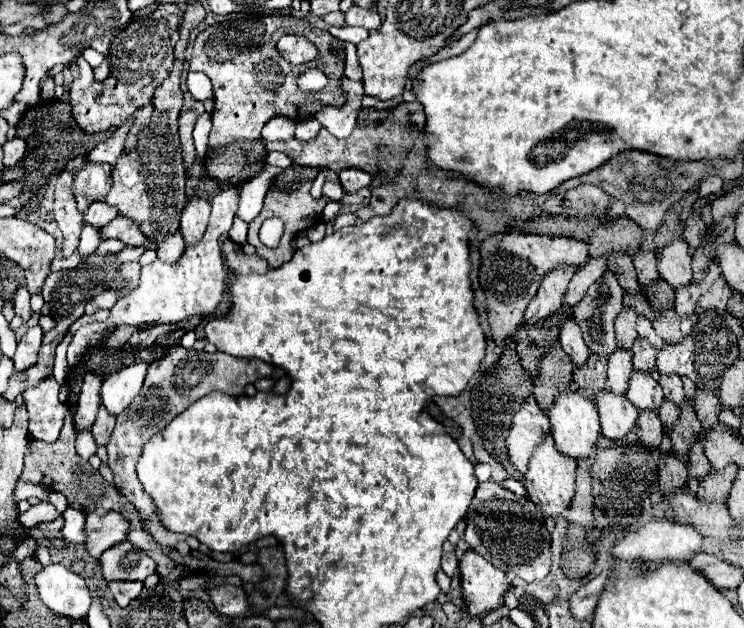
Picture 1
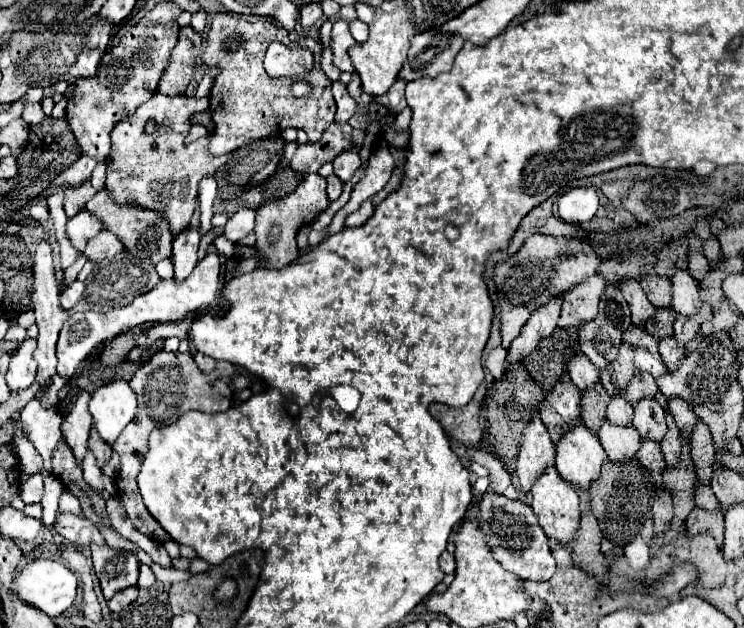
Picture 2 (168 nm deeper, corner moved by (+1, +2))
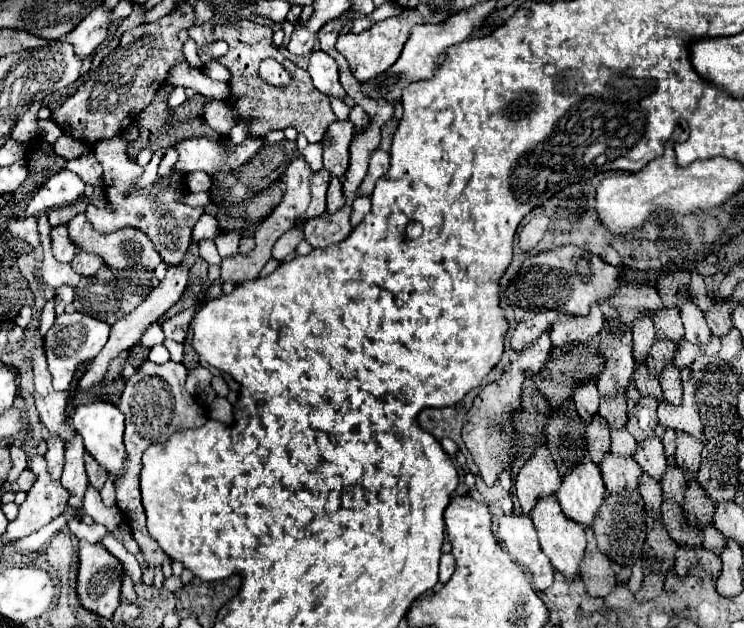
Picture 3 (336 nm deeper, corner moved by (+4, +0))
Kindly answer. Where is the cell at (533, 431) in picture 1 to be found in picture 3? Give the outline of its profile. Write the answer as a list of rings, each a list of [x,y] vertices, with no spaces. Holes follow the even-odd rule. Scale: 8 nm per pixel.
[[[540,446],[536,454],[520,468],[516,478],[516,496],[522,506],[522,514],[530,514],[540,498],[554,496],[560,488],[560,474],[546,446]]]

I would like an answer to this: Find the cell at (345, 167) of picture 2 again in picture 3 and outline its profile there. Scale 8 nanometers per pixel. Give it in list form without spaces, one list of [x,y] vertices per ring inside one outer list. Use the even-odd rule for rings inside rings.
[[[334,122],[326,130],[328,144],[324,144],[324,168],[342,178],[348,170],[348,146],[354,136],[354,126],[346,122]]]

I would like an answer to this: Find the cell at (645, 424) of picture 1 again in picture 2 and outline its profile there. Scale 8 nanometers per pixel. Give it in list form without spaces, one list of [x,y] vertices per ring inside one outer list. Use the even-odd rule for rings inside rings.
[[[647,438],[641,440],[637,458],[639,458],[641,464],[647,466],[649,470],[665,470],[665,466],[667,466],[665,460],[663,460],[663,454],[661,454],[659,444],[657,444],[657,442],[649,442]]]

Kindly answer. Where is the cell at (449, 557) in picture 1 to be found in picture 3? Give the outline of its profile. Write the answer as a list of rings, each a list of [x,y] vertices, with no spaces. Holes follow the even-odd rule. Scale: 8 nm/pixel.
[[[442,554],[442,560],[440,560],[440,582],[446,584],[450,580],[450,576],[454,574],[454,556],[452,554]]]

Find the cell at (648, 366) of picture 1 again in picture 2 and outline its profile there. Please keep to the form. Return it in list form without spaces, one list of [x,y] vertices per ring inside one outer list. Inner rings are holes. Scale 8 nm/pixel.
[[[639,372],[637,376],[631,378],[629,386],[625,388],[625,396],[627,400],[635,406],[637,398],[643,398],[643,396],[653,396],[657,392],[657,384],[655,384],[655,378],[649,374],[649,372]]]

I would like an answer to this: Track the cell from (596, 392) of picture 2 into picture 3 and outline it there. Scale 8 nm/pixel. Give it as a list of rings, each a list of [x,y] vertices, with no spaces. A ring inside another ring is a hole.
[[[594,416],[592,422],[586,426],[586,436],[588,436],[588,454],[596,466],[602,464],[606,452],[610,450],[610,430],[608,422],[602,416]]]

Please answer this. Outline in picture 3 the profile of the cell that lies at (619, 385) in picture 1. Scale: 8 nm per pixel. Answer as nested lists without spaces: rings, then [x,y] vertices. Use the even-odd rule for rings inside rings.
[[[626,428],[612,430],[612,448],[610,448],[612,454],[622,456],[622,458],[632,458],[634,448],[636,448],[636,442],[632,440],[632,436],[630,436],[630,432]]]

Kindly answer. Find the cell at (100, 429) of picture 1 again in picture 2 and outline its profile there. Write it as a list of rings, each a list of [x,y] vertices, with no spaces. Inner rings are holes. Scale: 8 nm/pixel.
[[[91,430],[91,436],[89,436],[89,450],[95,454],[99,468],[105,466],[107,460],[111,458],[111,446],[107,442],[101,442],[101,438],[95,430]]]

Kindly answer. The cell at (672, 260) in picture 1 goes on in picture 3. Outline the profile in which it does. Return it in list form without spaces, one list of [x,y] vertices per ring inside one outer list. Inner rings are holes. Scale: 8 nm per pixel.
[[[686,300],[680,306],[680,316],[686,328],[686,340],[696,346],[706,346],[710,340],[710,328],[704,320],[704,314],[698,310],[698,306],[692,300]]]

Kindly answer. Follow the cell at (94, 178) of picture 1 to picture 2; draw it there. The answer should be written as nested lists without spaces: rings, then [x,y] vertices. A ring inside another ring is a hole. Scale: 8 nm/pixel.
[[[81,182],[81,186],[69,186],[65,190],[65,212],[69,214],[69,218],[81,212],[85,208],[85,202],[93,194],[95,194],[95,188],[91,186],[91,182]]]

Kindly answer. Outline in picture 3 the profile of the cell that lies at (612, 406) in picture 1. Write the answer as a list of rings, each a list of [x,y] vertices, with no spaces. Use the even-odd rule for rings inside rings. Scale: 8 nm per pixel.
[[[612,452],[606,454],[606,458],[600,466],[600,472],[602,472],[602,480],[604,480],[608,494],[616,494],[620,490],[634,492],[638,488],[640,476],[642,476],[642,470],[638,468],[636,460],[632,460],[632,458],[626,460],[626,458],[614,456]]]

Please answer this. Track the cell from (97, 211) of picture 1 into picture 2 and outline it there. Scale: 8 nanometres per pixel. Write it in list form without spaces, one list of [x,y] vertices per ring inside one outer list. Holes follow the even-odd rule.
[[[81,210],[79,214],[75,214],[69,222],[67,222],[67,234],[73,242],[73,246],[83,252],[85,244],[97,236],[103,230],[101,226],[101,218],[93,218],[93,214],[89,214],[89,210]]]

